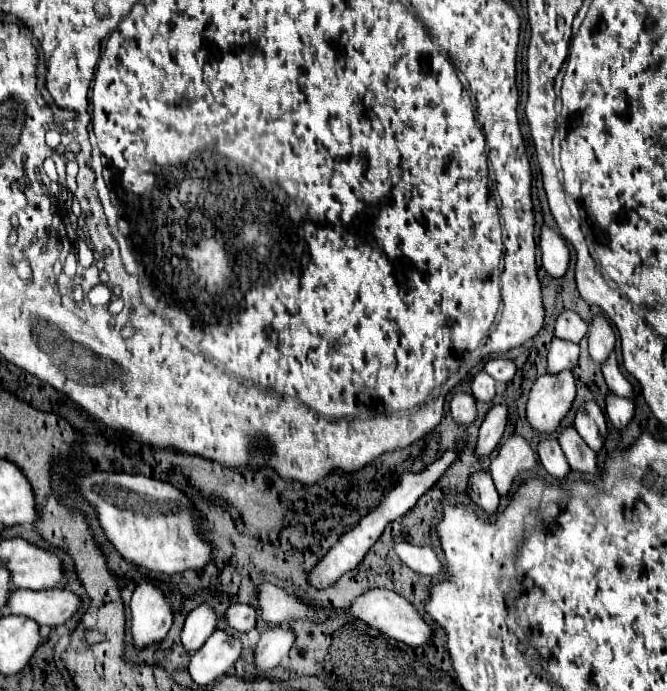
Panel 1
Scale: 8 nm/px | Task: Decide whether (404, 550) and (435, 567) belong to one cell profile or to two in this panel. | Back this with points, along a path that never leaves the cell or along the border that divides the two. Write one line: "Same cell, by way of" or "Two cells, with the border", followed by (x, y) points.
Same cell, by way of (420, 561)

